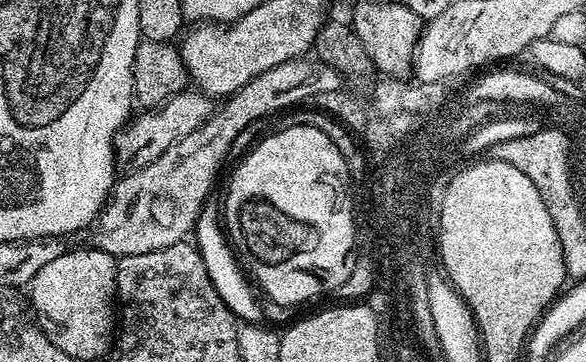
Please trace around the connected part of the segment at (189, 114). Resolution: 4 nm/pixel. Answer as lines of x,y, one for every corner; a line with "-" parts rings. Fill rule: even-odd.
199,90
193,92
178,92
172,95
166,103
152,110
141,110
130,119
129,123
117,133
113,142
113,154
118,165
125,170
136,170
155,162
165,150
175,146
181,138
194,133
207,122
215,111
215,104
210,97

